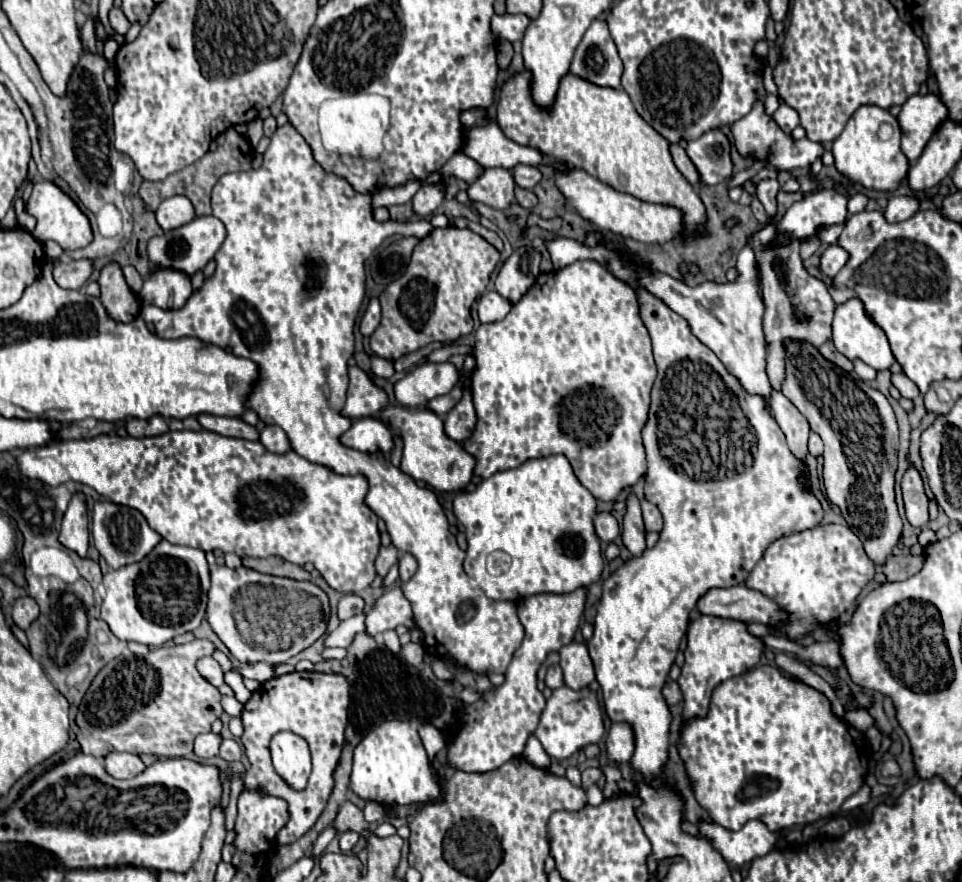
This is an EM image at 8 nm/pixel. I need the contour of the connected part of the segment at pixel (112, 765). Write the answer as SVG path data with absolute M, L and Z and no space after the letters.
M108 753L104 757L104 765L114 779L132 779L146 769L142 759L132 753Z

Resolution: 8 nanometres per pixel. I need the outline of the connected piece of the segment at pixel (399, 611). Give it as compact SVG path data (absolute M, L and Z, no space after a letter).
M392 589L384 595L380 595L370 611L366 613L366 633L378 635L388 629L396 629L398 625L414 627L414 617L408 599L404 597L402 589Z

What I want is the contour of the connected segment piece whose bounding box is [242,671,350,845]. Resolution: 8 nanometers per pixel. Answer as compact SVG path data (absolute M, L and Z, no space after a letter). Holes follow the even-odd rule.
M288 673L274 677L260 685L258 691L252 693L250 701L244 705L242 711L242 743L246 749L246 755L252 763L252 769L246 773L244 787L248 789L264 789L270 797L280 797L288 803L288 821L276 835L278 845L288 845L300 839L320 817L330 791L332 791L332 773L336 769L342 741L344 741L344 727L348 723L348 705L350 705L350 693L348 693L348 681L344 675L336 673ZM278 731L292 731L300 737L304 737L312 751L312 775L308 779L308 787L302 793L292 793L292 789L276 775L270 761L270 739Z

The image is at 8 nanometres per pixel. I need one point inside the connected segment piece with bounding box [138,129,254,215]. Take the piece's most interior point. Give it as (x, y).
(196, 181)

